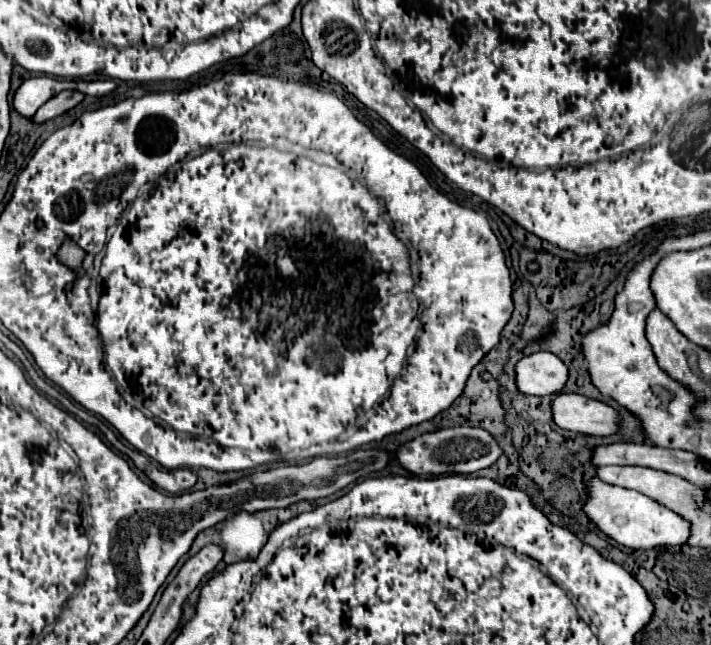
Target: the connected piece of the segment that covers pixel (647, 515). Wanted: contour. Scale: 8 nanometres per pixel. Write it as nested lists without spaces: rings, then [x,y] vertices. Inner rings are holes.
[[[592,478],[588,484],[588,500],[584,504],[584,512],[590,516],[596,526],[614,538],[618,544],[624,544],[628,548],[654,548],[654,546],[676,546],[686,544],[690,526],[688,520],[684,520],[680,514],[672,512],[670,508],[664,508],[664,504],[656,504],[656,500],[636,492],[626,490],[620,486],[606,484],[598,478]]]

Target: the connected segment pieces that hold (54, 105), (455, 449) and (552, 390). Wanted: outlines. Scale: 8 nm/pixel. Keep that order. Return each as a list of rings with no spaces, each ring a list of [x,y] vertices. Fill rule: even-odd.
[[[64,90],[64,92],[60,92],[60,94],[56,94],[52,100],[48,100],[48,104],[44,104],[44,108],[40,108],[32,120],[34,120],[34,122],[46,122],[46,120],[50,120],[50,118],[54,118],[54,116],[60,116],[60,114],[64,114],[66,110],[74,108],[76,104],[80,104],[82,98],[84,98],[82,92]]]
[[[460,426],[460,428],[444,428],[444,430],[436,430],[430,434],[422,434],[416,440],[400,446],[396,450],[396,458],[398,462],[410,470],[412,474],[418,476],[438,476],[438,474],[472,474],[484,468],[490,468],[492,464],[496,464],[496,460],[502,456],[502,448],[496,442],[496,438],[482,428],[468,428],[468,426]]]
[[[536,352],[516,364],[516,384],[524,394],[552,396],[564,392],[568,366],[552,352]]]

